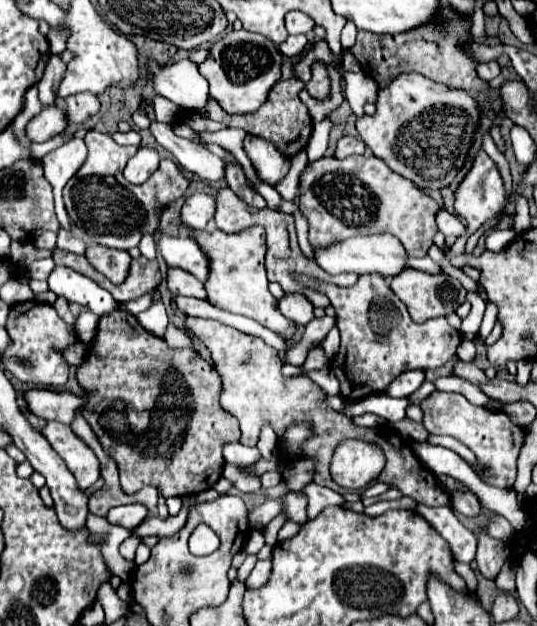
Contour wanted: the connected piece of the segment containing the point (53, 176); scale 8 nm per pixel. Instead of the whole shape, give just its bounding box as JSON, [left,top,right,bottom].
[42,139,86,231]

